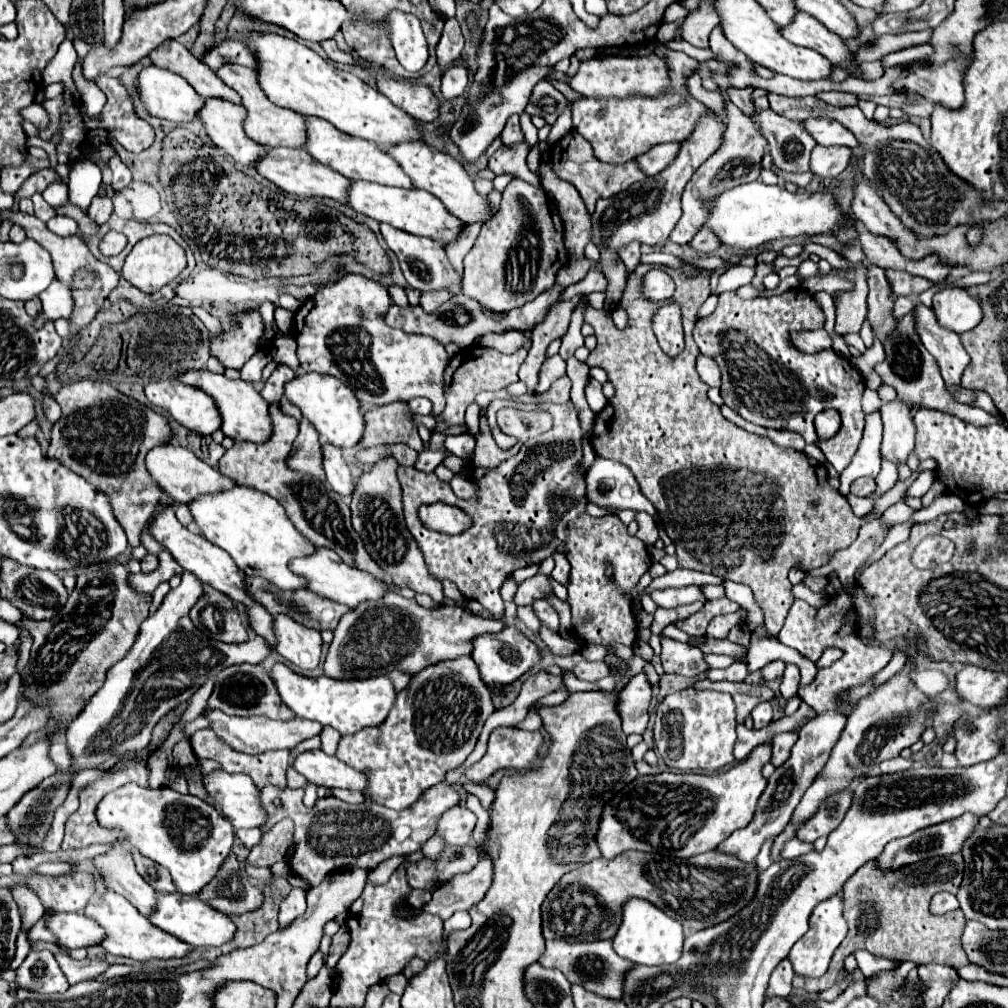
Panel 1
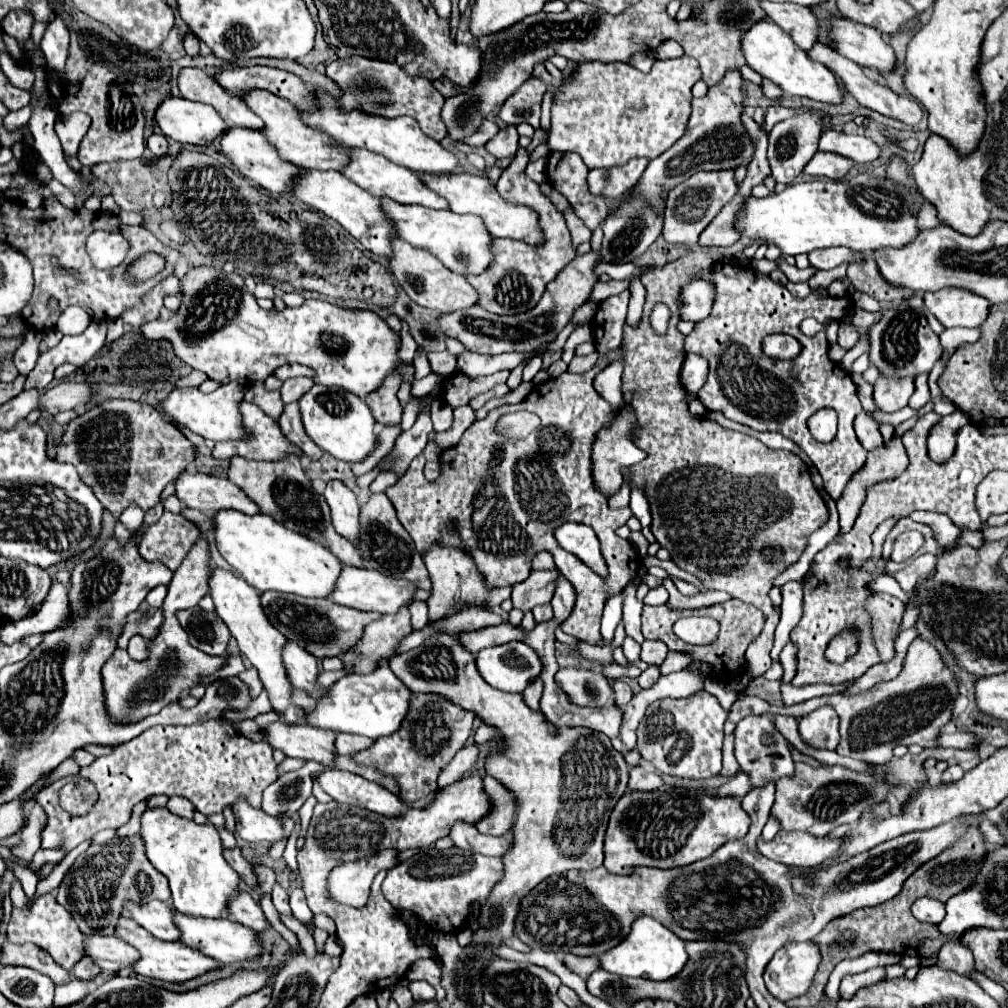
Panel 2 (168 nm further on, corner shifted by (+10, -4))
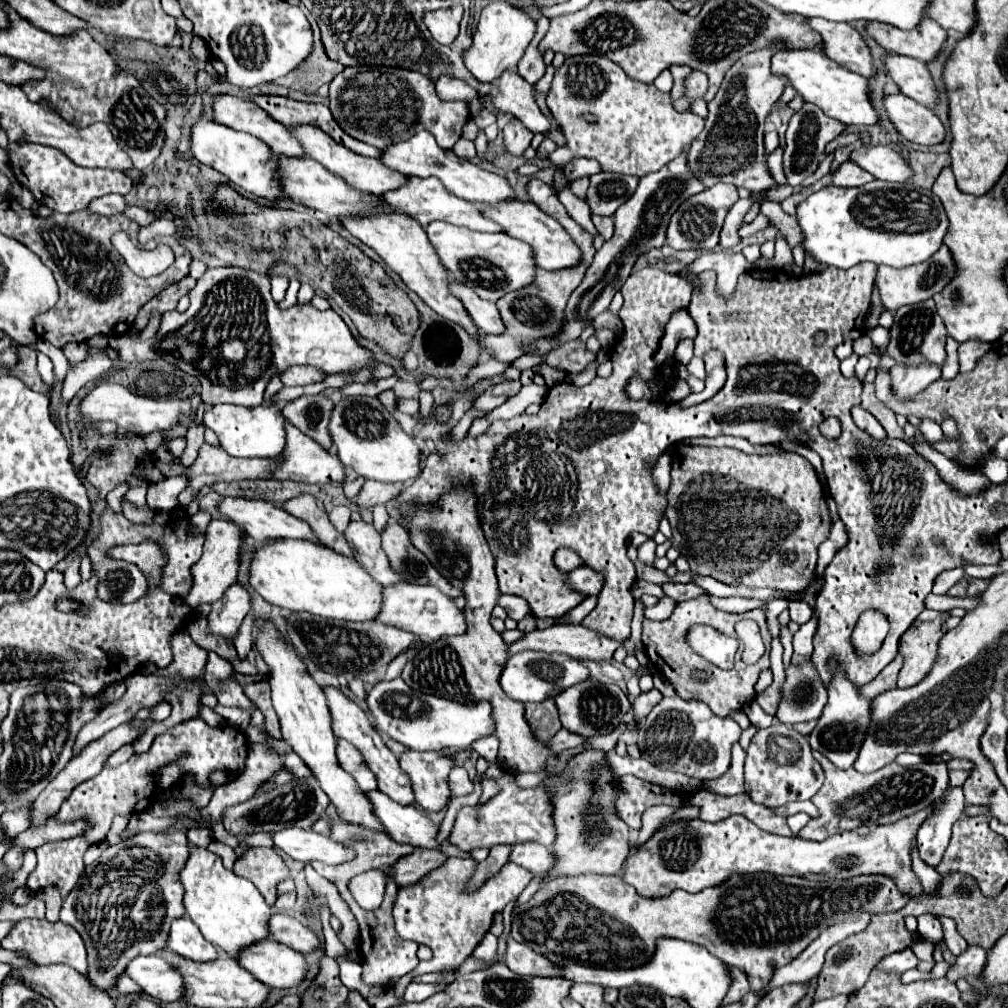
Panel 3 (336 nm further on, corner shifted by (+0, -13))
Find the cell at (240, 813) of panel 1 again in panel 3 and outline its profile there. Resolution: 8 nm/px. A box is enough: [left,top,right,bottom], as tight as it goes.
[270,827,354,865]

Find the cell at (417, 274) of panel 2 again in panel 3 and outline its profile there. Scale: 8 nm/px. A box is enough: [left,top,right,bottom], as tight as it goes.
[450,281,504,335]

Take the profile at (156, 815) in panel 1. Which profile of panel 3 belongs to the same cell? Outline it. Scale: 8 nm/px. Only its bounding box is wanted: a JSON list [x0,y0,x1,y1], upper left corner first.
[180,845,272,959]

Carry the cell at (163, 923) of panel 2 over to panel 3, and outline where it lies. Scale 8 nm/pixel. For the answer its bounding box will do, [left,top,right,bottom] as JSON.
[168,917,218,963]

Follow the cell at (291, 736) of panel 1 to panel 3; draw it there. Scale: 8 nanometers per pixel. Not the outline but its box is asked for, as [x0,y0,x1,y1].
[338,739,378,791]

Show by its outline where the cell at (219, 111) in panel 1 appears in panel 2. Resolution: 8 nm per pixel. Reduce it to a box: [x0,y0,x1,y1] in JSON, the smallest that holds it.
[220,126,298,192]

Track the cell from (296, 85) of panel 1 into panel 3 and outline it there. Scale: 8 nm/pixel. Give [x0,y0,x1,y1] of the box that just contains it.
[382,131,516,205]

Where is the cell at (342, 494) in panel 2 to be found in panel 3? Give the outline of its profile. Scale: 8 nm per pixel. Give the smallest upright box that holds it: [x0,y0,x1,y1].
[346,521,404,587]

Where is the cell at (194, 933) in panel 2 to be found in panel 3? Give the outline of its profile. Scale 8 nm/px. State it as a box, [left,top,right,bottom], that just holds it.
[238,939,308,989]

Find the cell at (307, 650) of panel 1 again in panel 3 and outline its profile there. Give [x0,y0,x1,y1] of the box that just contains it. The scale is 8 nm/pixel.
[324,687,416,805]

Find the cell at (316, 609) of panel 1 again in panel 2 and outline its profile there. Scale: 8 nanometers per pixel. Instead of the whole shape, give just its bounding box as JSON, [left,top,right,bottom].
[260,592,380,658]

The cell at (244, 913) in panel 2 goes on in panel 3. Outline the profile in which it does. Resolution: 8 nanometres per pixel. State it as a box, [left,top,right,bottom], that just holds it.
[270,913,322,953]

